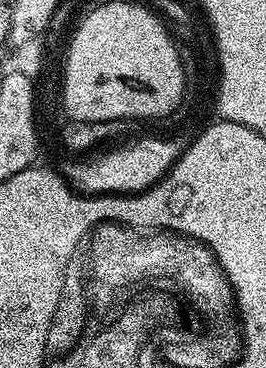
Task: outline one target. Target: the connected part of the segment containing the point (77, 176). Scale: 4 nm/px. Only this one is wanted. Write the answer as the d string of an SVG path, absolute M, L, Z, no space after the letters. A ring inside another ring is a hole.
M148 135L143 141L134 141L123 149L114 149L95 161L70 165L65 176L69 184L82 195L133 195L144 193L158 184L181 156L180 144L163 144L155 135Z

